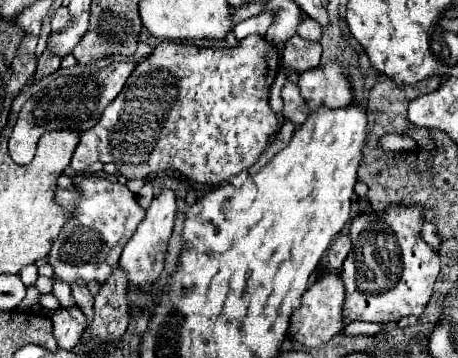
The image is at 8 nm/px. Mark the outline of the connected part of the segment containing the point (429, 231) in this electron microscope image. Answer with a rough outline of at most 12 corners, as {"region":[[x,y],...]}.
{"region":[[432,223],[422,227],[422,239],[438,251],[440,241]]}

